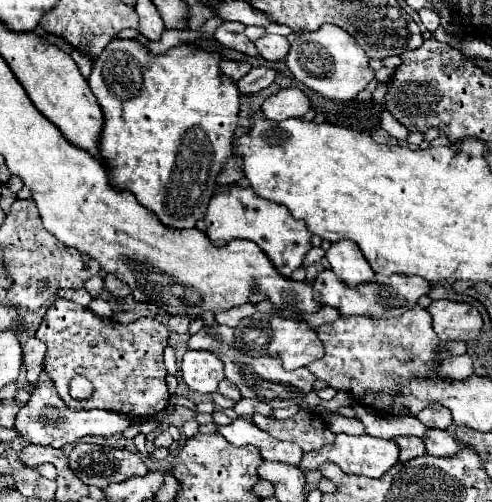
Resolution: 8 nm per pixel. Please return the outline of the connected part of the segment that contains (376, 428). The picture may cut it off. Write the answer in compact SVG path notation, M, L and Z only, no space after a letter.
M354 406L356 418L364 422L366 434L378 436L378 438L396 438L402 434L412 434L412 436L426 436L428 426L422 426L416 416L392 416L392 414L382 414L382 412L368 412L364 406Z

